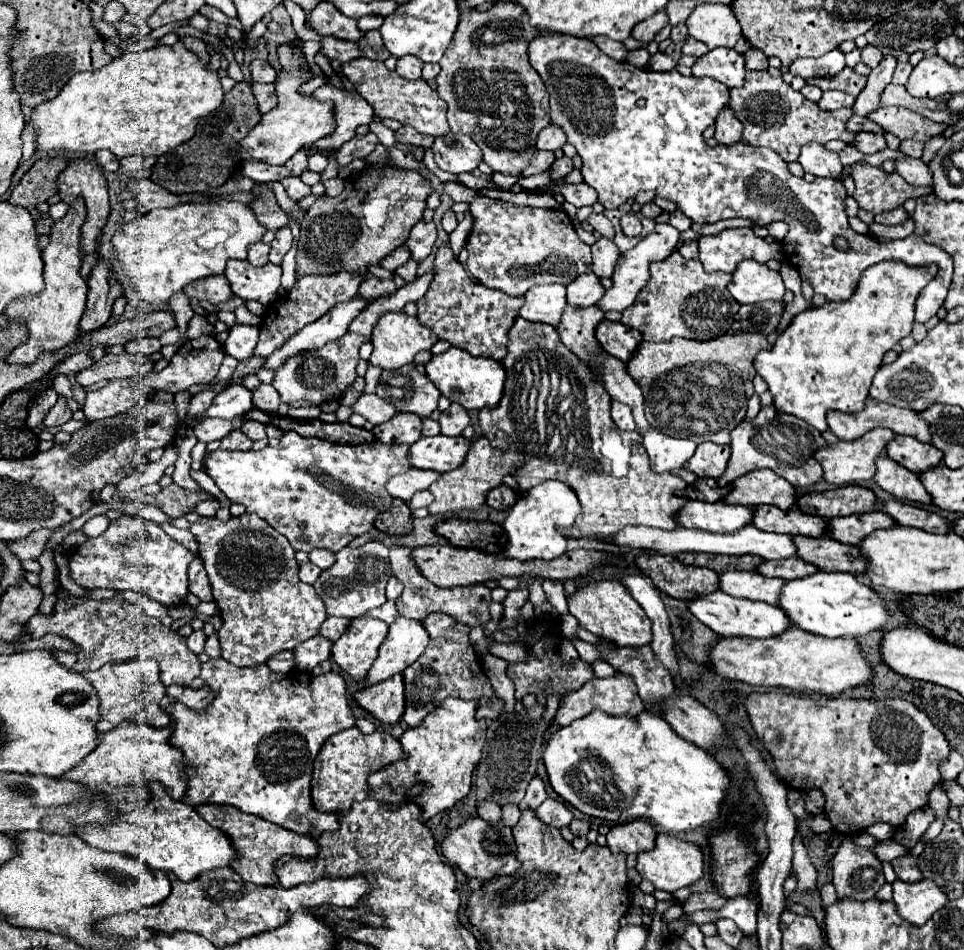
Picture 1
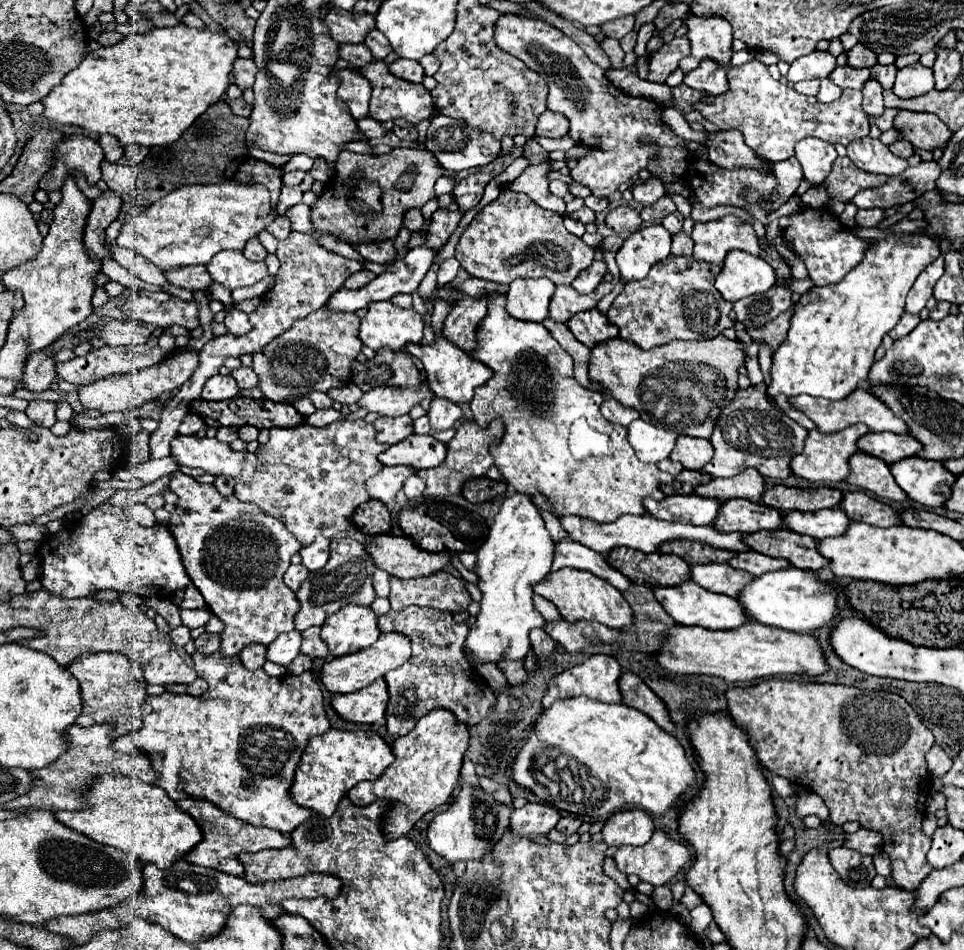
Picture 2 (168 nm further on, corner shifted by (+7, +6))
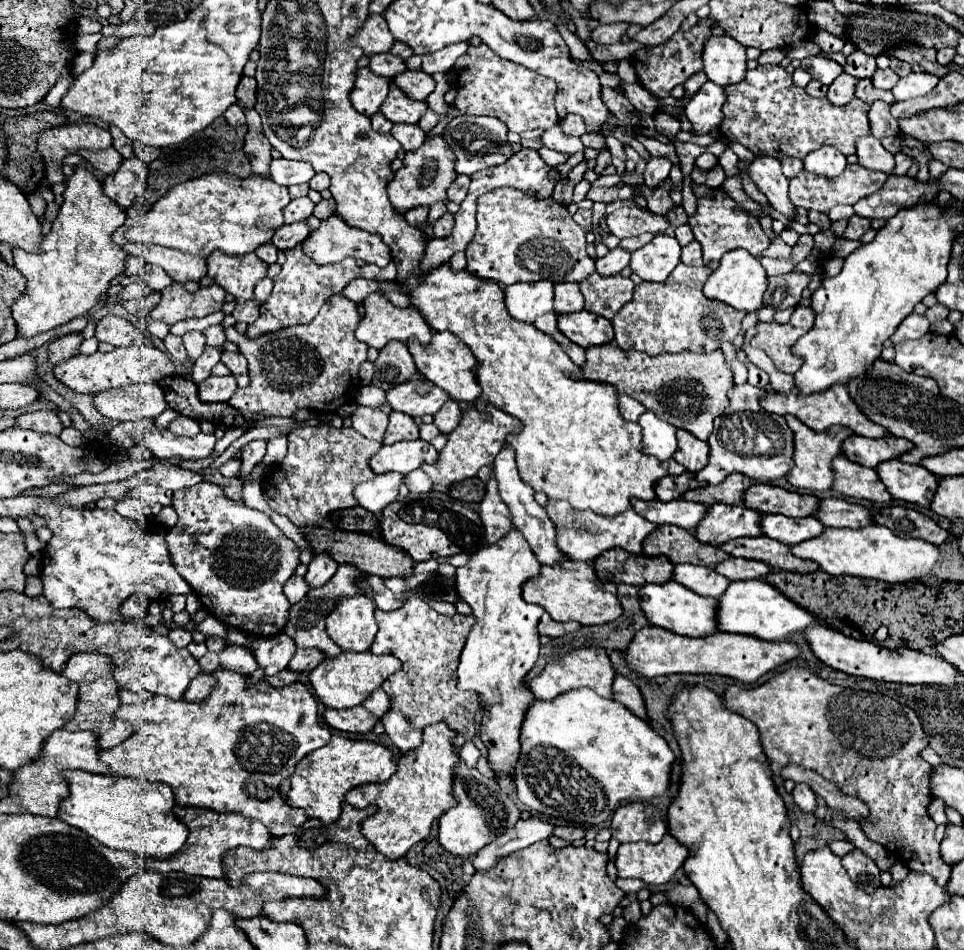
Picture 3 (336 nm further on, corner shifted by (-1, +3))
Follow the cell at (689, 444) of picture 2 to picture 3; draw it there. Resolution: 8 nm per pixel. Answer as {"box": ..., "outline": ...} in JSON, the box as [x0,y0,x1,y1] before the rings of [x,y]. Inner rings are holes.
{"box":[674,430,708,472],"outline":[[[678,430],[676,438],[678,438],[678,450],[674,452],[674,460],[684,464],[686,470],[690,472],[702,470],[708,462],[708,444],[704,444],[686,430]]]}

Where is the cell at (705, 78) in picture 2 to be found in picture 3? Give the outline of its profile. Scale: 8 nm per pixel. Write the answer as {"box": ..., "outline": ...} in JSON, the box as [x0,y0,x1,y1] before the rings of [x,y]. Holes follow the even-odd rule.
{"box":[684,82,726,136],"outline":[[[706,82],[702,86],[702,90],[688,102],[684,110],[686,118],[692,122],[692,134],[702,136],[720,128],[724,120],[724,114],[722,114],[724,98],[726,96],[722,86],[714,82]]]}

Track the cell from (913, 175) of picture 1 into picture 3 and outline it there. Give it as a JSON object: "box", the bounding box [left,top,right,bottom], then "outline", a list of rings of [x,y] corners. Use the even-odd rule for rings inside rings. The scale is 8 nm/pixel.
{"box":[856,136,894,172],"outline":[[[864,136],[856,140],[856,156],[858,164],[868,170],[880,170],[880,172],[892,172],[894,168],[894,156],[884,150],[880,140],[874,136]]]}

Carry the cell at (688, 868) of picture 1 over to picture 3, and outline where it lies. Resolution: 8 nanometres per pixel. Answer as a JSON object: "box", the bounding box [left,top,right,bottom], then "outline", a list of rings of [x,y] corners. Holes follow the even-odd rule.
{"box":[616,834,688,884],"outline":[[[666,834],[658,844],[620,844],[616,854],[618,878],[638,878],[644,884],[668,884],[688,856],[688,848]]]}

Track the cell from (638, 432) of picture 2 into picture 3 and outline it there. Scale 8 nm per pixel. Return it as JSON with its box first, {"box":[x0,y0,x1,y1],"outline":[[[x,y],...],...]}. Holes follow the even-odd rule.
{"box":[638,410,678,462],"outline":[[[646,410],[638,418],[638,424],[642,426],[642,452],[658,458],[660,462],[672,458],[672,454],[678,448],[676,428],[672,424],[660,420],[650,410]]]}

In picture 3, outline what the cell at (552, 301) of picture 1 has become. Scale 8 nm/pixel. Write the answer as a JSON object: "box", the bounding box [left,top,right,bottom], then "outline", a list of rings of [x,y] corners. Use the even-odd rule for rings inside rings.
{"box":[504,280,554,322],"outline":[[[538,280],[538,282],[516,282],[512,286],[504,288],[506,296],[506,308],[510,316],[524,322],[534,322],[534,318],[552,312],[552,300],[554,290],[550,280]]]}

